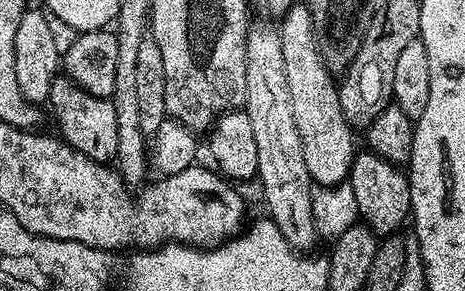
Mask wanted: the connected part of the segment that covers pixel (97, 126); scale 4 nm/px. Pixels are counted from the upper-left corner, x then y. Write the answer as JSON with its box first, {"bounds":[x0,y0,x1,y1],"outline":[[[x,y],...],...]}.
{"bounds":[46,74,118,164],"outline":[[[57,74],[46,100],[52,106],[52,115],[60,126],[59,138],[68,143],[78,153],[88,155],[99,163],[111,164],[118,153],[118,113],[114,113],[111,99],[94,97],[94,93],[86,93],[67,75]]]}

